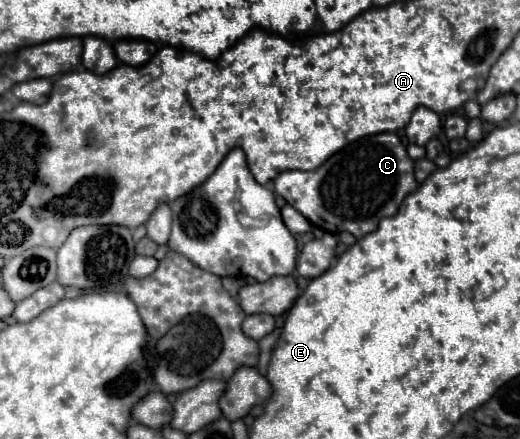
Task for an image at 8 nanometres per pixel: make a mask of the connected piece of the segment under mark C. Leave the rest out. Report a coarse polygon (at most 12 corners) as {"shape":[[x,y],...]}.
{"shape":[[396,133],[362,137],[274,193],[314,227],[372,233],[416,191]]}

